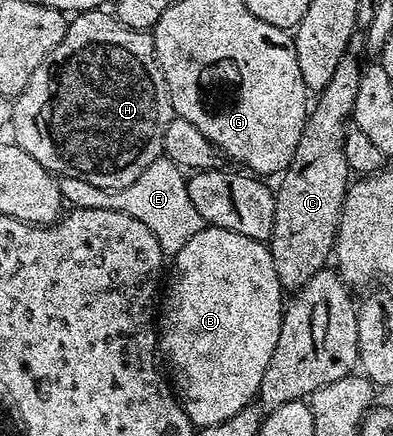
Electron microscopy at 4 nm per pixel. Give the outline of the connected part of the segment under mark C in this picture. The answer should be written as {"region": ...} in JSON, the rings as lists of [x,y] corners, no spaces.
{"region":[[[355,33],[349,41],[348,53],[339,61],[331,81],[316,96],[309,117],[305,121],[303,137],[295,145],[295,157],[280,176],[281,188],[275,194],[275,229],[267,241],[271,257],[275,261],[275,273],[282,288],[302,287],[315,273],[330,262],[340,225],[345,195],[351,184],[351,172],[345,152],[345,133],[351,123],[355,97],[359,93],[359,81],[363,70],[353,55],[361,55],[365,49],[365,36]]]}

